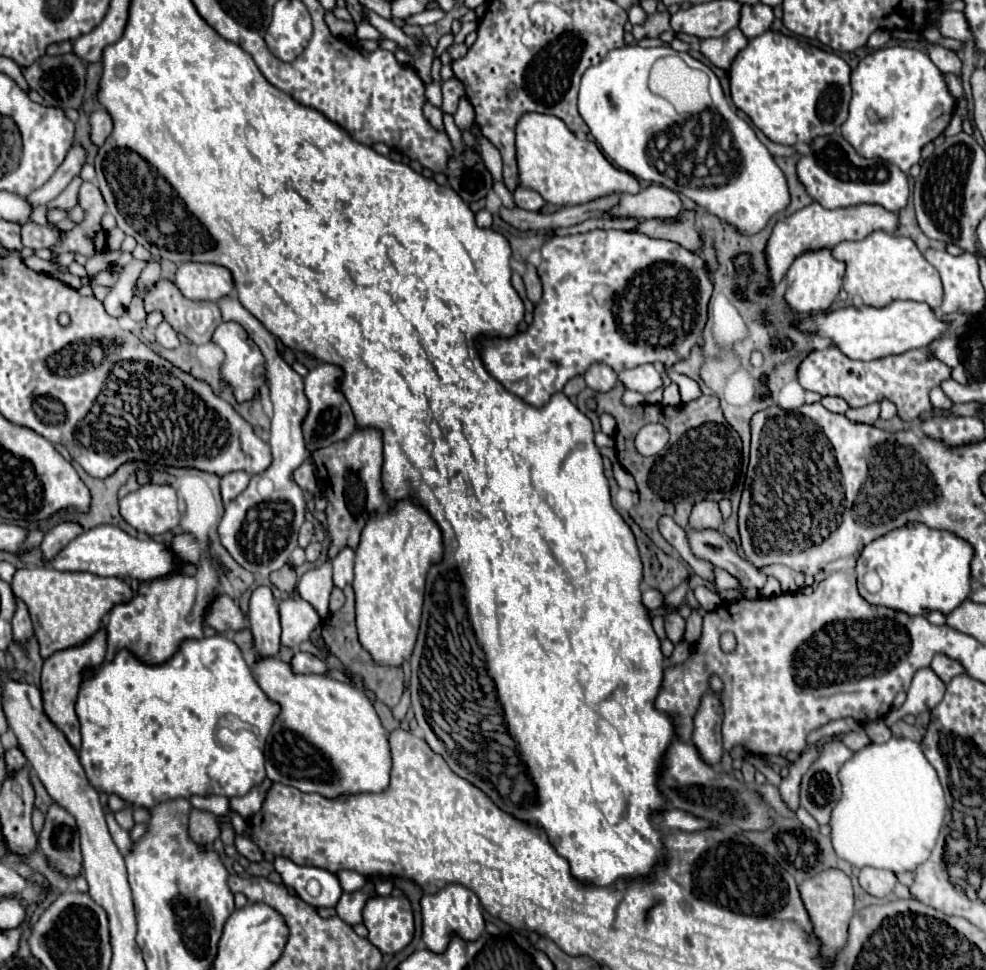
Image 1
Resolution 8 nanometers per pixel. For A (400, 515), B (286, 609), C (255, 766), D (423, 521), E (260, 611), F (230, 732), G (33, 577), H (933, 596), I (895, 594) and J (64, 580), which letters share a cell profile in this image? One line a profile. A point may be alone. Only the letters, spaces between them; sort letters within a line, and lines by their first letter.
A D
B
C F
E
G J
H I

